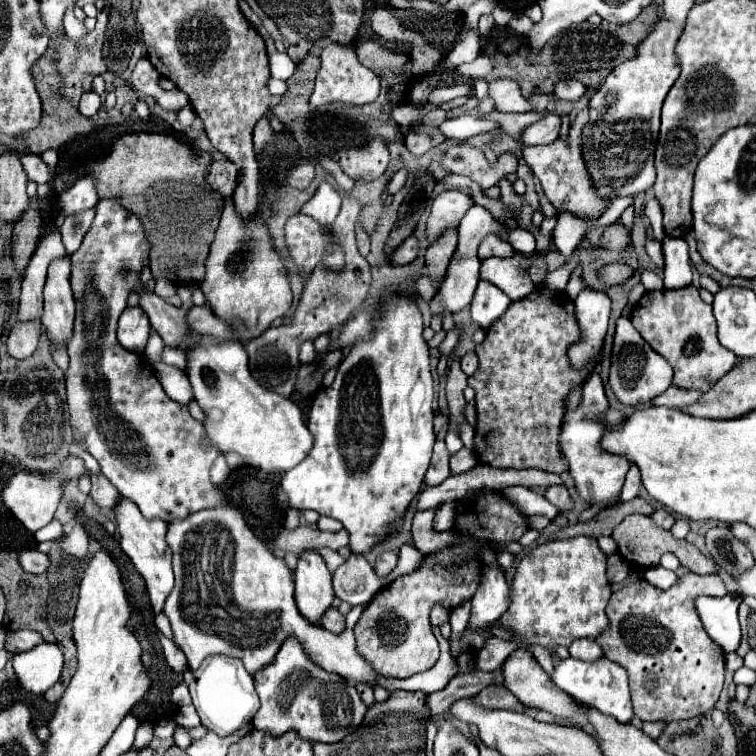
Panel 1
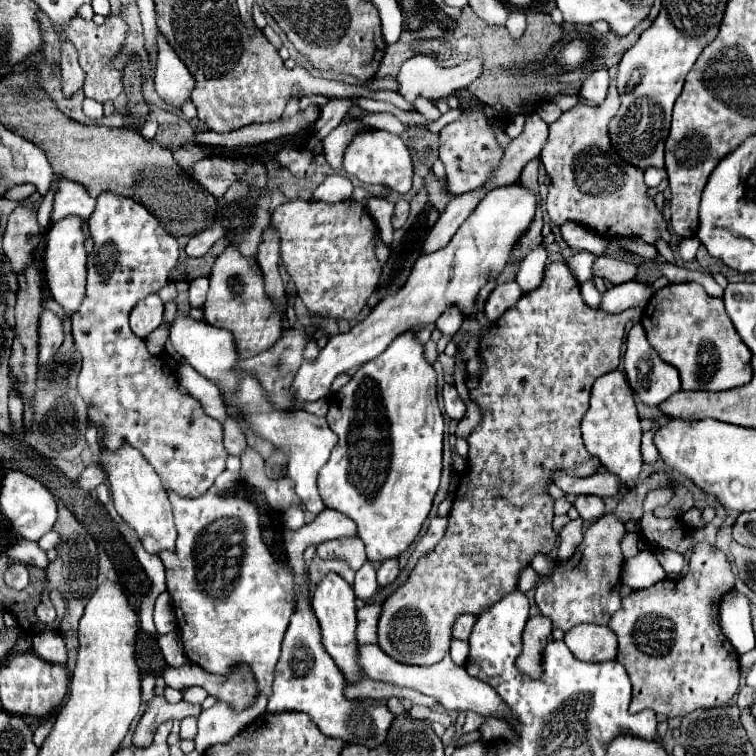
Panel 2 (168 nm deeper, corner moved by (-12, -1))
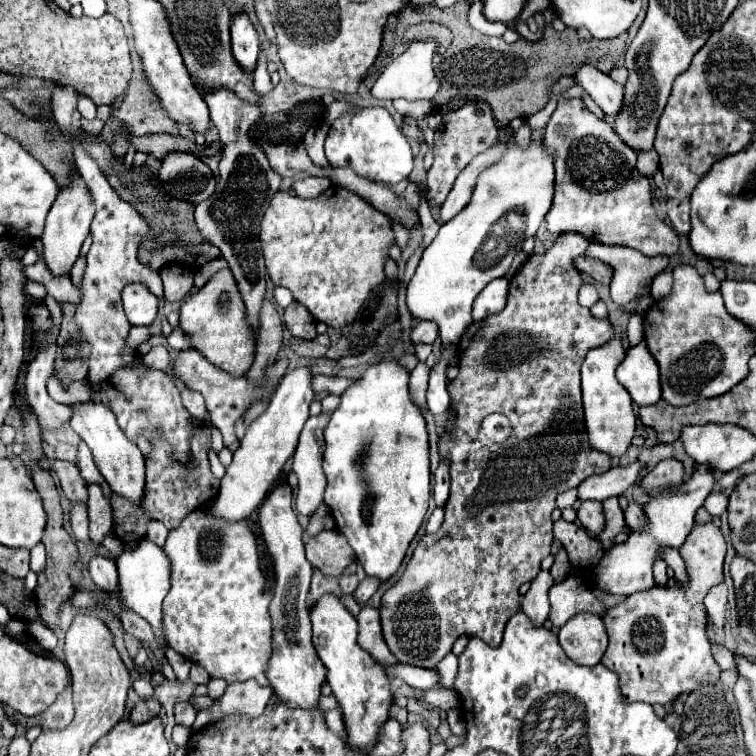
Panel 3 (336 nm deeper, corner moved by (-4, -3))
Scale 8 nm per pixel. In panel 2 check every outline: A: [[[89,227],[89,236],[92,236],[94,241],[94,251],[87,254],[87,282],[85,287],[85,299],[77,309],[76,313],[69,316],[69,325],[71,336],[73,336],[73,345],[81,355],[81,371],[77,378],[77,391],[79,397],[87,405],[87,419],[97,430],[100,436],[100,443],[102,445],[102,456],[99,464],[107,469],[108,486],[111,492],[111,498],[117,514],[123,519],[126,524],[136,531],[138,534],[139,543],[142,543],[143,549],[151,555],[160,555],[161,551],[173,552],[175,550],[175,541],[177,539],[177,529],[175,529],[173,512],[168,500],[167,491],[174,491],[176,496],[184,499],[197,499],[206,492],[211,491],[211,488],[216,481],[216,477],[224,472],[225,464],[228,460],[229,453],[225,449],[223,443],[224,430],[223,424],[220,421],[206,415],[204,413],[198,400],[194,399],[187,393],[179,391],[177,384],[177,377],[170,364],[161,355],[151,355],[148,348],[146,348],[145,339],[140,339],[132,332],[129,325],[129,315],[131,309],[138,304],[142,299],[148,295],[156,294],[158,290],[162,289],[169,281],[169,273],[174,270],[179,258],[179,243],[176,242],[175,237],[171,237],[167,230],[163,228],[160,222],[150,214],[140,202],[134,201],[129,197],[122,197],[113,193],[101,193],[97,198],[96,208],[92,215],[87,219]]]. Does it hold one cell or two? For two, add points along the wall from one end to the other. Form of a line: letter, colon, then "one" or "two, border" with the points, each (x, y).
A: two, border (102, 448), (115, 451), (125, 443), (131, 445), (155, 471), (165, 492)

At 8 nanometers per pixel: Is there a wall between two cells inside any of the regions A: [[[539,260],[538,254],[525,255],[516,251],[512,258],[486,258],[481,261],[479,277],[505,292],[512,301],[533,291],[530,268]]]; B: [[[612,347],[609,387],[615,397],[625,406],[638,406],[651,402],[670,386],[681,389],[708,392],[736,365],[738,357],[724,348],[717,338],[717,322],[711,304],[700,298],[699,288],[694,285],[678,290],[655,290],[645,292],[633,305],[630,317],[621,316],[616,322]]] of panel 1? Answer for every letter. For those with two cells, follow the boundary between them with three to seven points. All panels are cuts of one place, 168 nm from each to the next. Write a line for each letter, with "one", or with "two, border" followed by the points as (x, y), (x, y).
A: one
B: two, border (629, 317), (631, 324), (639, 335), (671, 367), (673, 384)

